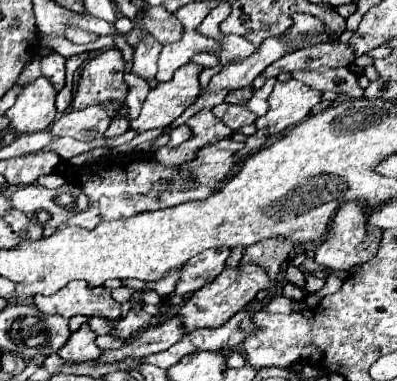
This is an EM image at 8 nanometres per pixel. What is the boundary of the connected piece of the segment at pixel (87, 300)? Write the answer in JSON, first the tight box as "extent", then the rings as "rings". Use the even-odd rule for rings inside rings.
{"extent":[33,280,121,320],"rings":[[[73,280],[69,282],[65,288],[61,288],[59,292],[55,292],[53,296],[33,296],[33,304],[45,312],[45,314],[61,314],[65,318],[71,318],[75,314],[83,314],[83,316],[105,316],[111,320],[119,320],[121,318],[121,310],[119,304],[111,298],[111,294],[103,288],[103,286],[87,286],[83,280]]]}

